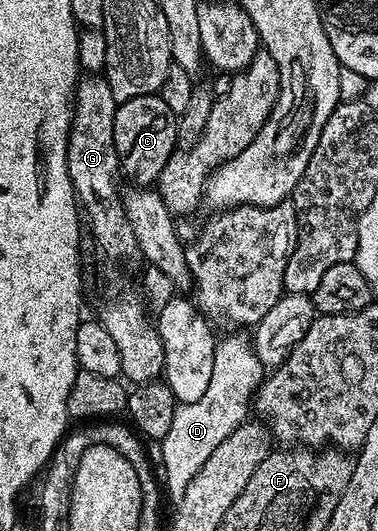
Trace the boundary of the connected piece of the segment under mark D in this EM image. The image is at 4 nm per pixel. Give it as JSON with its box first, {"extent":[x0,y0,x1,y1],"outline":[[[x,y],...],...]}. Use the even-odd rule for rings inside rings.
{"extent":[159,337,264,501],"outline":[[[238,337],[222,338],[215,344],[211,382],[203,398],[174,408],[171,430],[162,438],[159,447],[162,457],[162,481],[167,496],[177,501],[195,478],[196,471],[207,462],[220,443],[247,420],[254,394],[264,380],[264,366],[253,348]],[[247,411],[247,413],[246,413]]]}

